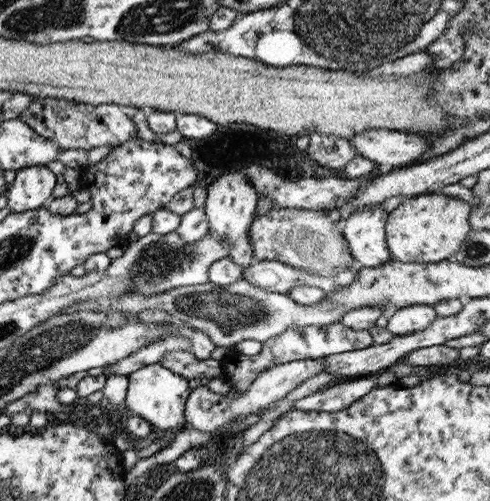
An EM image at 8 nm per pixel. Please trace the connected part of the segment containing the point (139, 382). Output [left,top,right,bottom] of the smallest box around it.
[125,363,190,434]

